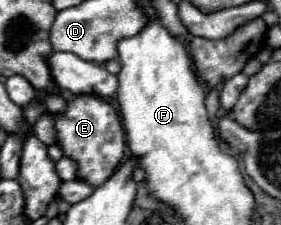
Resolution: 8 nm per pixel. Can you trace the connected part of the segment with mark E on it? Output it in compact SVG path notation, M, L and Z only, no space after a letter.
M78 94L66 104L62 114L54 114L54 130L56 130L56 144L62 148L64 156L72 158L78 164L78 178L100 186L124 158L126 150L126 134L118 112L110 102L98 98L94 94Z

